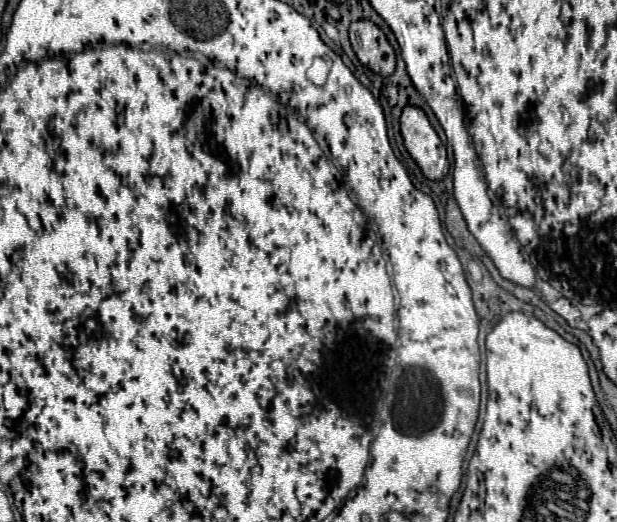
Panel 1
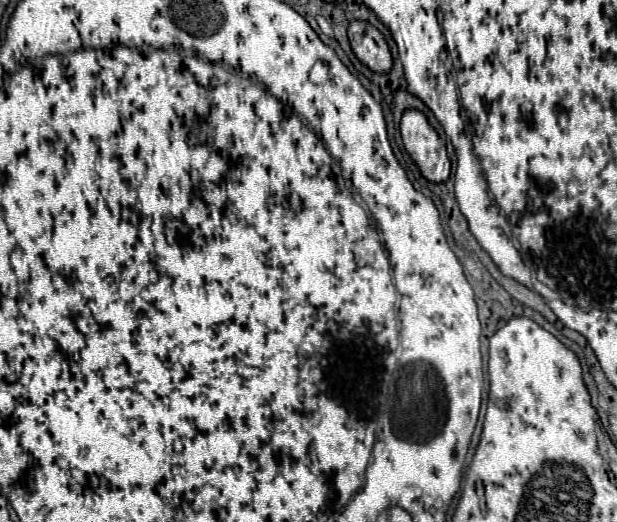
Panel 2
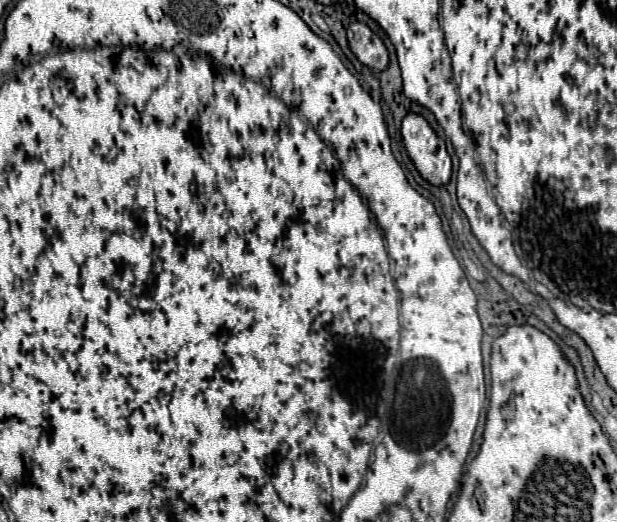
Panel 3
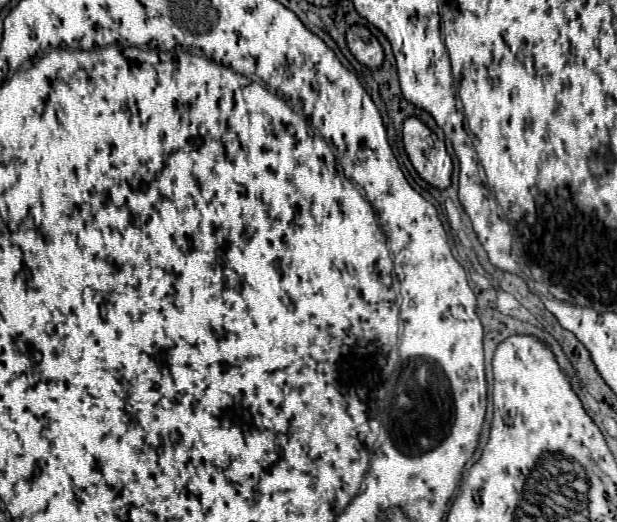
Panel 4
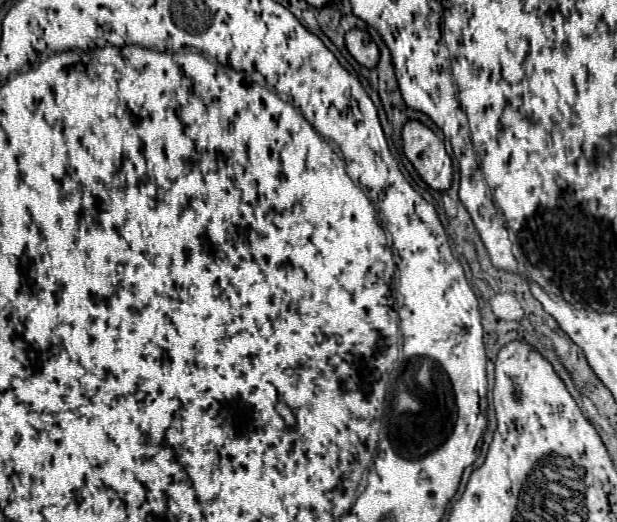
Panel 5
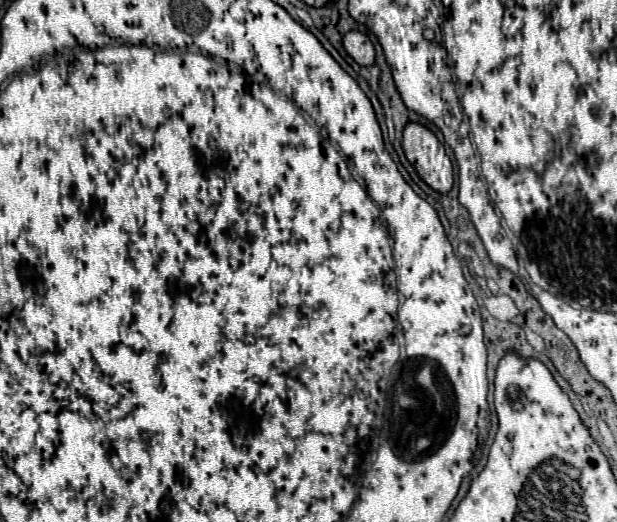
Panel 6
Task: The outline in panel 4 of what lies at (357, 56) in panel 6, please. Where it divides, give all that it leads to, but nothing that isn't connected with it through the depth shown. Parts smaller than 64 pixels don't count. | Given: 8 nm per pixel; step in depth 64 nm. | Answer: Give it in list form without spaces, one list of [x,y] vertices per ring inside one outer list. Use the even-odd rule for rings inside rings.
[[[352,26],[346,32],[346,42],[348,42],[350,52],[354,54],[354,58],[360,64],[364,64],[372,70],[382,66],[382,62],[384,62],[382,46],[378,44],[378,40],[370,34],[370,30],[366,26]]]

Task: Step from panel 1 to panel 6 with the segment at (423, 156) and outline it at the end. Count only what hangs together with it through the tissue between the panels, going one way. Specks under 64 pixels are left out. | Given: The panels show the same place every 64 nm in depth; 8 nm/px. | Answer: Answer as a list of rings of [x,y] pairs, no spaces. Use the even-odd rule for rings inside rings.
[[[410,122],[404,128],[402,148],[408,162],[432,190],[442,194],[450,192],[454,182],[452,162],[446,156],[444,146],[428,128]]]

